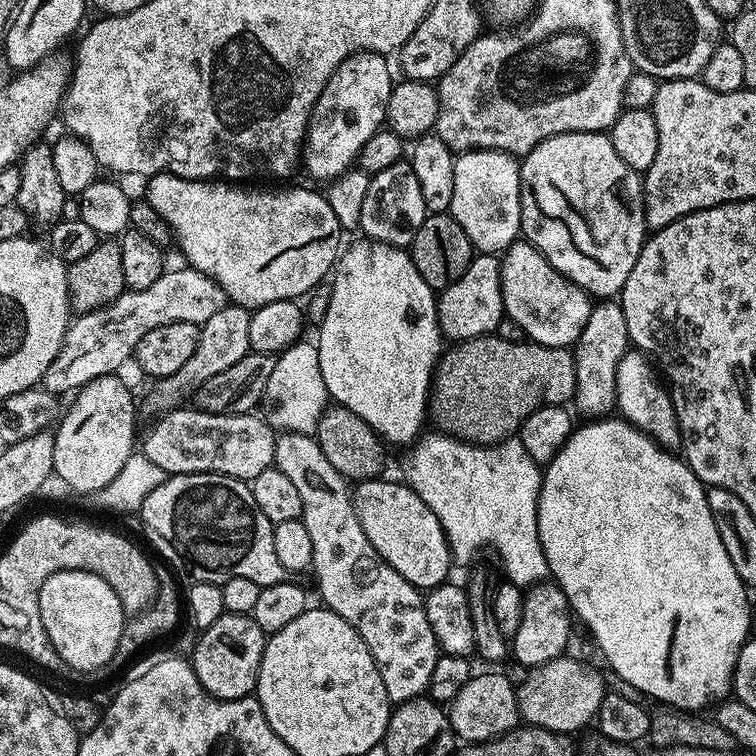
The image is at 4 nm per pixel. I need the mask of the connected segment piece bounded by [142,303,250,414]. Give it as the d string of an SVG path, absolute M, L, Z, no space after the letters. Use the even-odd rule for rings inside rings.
M229 303L218 314L210 314L210 318L200 328L198 338L198 350L190 354L190 359L182 370L178 370L171 378L164 378L148 397L142 400L142 408L148 412L167 414L181 403L184 391L195 389L196 385L206 382L206 378L214 378L214 374L222 374L222 370L230 370L238 358L247 356L250 349L248 339L250 338L250 312L249 309L240 307L239 304Z

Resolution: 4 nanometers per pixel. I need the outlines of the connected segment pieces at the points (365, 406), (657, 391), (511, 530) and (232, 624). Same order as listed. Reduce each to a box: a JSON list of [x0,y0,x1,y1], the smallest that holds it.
[[316,238,442,444],[616,350,682,450],[403,434,549,590],[190,612,266,700]]

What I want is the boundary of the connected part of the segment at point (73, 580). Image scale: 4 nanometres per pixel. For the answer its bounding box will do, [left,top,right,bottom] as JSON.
[38,572,126,674]

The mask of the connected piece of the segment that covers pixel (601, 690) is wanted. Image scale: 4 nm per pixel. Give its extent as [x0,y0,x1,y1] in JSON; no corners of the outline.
[516,654,606,734]

